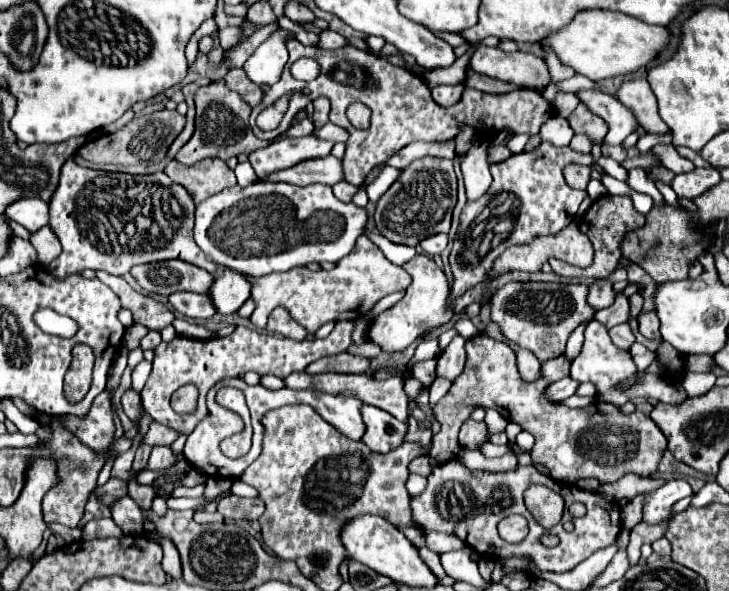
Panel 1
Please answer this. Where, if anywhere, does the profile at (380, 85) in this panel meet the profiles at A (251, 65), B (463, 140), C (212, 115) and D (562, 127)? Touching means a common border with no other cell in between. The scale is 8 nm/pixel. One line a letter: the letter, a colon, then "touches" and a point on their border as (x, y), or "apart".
A: touches (287, 60)
B: touches (470, 126)
C: touches (253, 130)
D: touches (544, 121)

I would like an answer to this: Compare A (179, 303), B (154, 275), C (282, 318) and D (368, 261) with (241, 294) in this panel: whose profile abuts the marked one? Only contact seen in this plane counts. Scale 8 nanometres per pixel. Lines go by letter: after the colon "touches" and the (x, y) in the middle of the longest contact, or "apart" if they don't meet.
A: touches (211, 303)
B: touches (211, 284)
C: apart
D: touches (250, 285)

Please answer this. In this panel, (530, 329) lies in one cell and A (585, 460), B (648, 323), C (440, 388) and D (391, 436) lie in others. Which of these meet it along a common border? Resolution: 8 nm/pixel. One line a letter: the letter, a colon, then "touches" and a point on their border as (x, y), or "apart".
A: touches (552, 358)
B: apart
C: apart
D: apart

